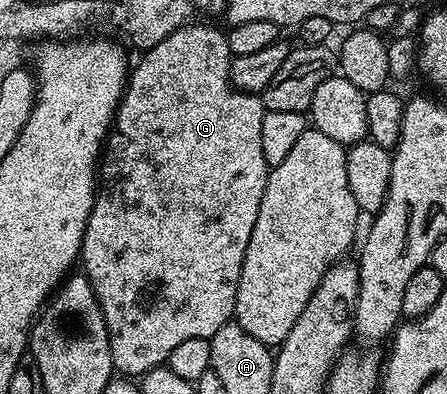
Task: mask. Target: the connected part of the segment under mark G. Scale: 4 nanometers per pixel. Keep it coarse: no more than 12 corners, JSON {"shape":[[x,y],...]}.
{"shape":[[194,22],[127,76],[80,263],[140,378],[234,319],[265,103]]}

